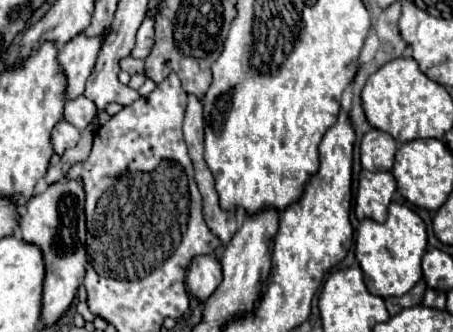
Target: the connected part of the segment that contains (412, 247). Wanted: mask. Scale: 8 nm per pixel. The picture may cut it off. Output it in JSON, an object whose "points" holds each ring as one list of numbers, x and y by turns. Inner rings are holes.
{"points":[[391,203,385,223,361,221,355,241,355,257,363,269,367,291,377,297,405,295,421,279,421,257,427,247,427,229,421,217,407,205]]}

